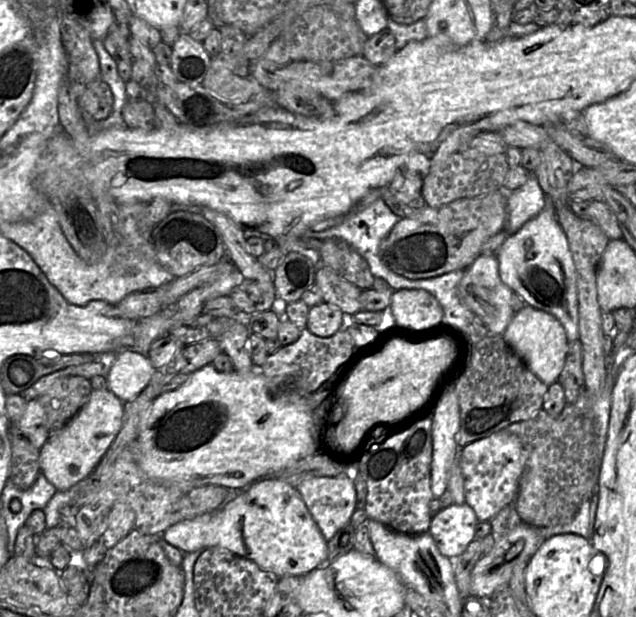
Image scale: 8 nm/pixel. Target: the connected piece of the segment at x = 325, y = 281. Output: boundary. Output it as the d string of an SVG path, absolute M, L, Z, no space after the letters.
M319 267L315 272L314 283L322 292L323 302L336 305L346 316L362 310L359 296L363 290L342 279L332 269Z

